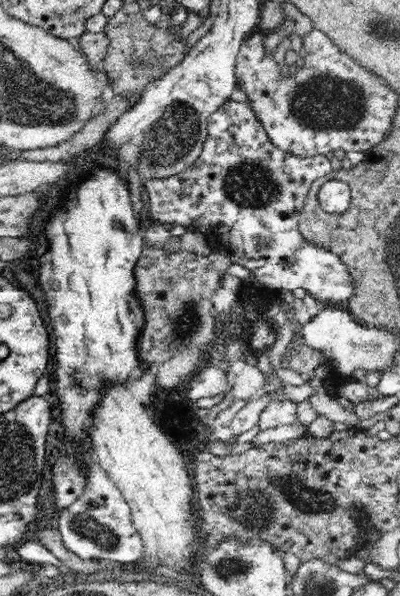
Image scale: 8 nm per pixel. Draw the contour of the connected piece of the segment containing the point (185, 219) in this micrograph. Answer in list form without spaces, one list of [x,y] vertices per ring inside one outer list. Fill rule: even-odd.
[[[228,100],[212,116],[208,138],[195,166],[179,176],[153,181],[144,187],[149,193],[151,213],[156,222],[177,223],[190,233],[210,236],[212,246],[220,246],[232,263],[245,266],[254,273],[258,287],[279,292],[302,288],[318,302],[339,302],[346,307],[357,298],[357,287],[348,271],[348,263],[338,254],[308,241],[300,231],[312,184],[333,172],[331,164],[326,156],[299,158],[285,152],[272,141],[267,127],[249,104]]]

